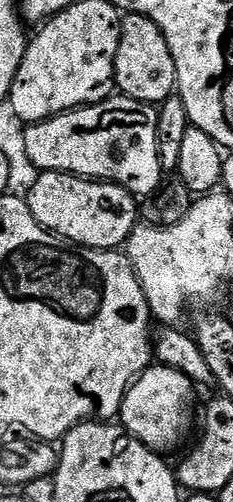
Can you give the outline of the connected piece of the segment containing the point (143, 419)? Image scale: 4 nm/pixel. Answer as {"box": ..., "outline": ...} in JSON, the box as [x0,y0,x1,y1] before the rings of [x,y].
{"box":[120,364,197,450],"outline":[[[160,364],[150,365],[133,381],[121,405],[120,425],[135,435],[148,450],[173,450],[189,434],[193,426],[193,409],[197,406],[195,383],[183,372]]]}

